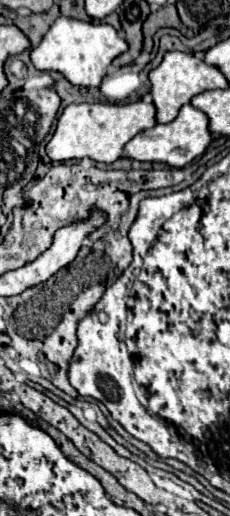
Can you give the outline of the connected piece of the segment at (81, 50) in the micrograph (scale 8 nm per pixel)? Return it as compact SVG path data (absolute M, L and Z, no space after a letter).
M58 18L42 42L30 52L30 60L40 72L60 72L74 86L100 86L108 66L116 56L128 50L125 33L104 22L80 22L74 18Z

